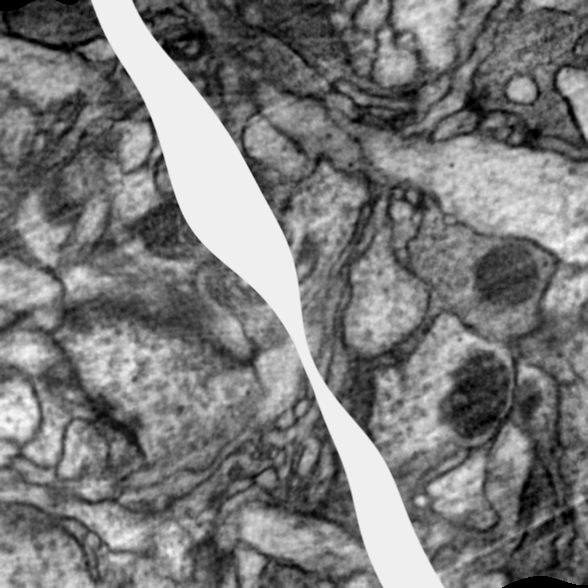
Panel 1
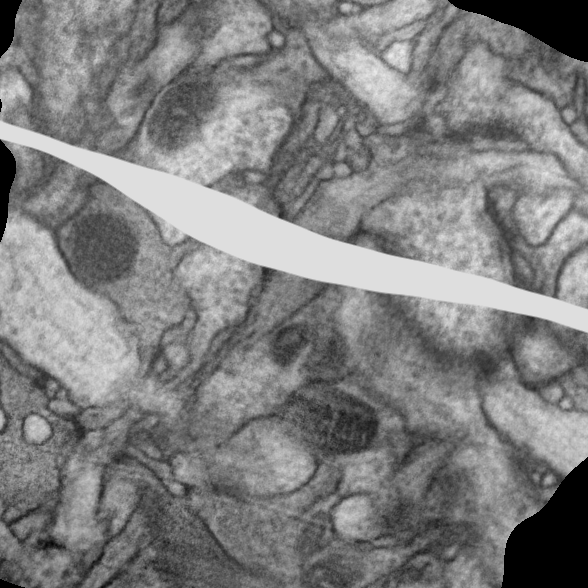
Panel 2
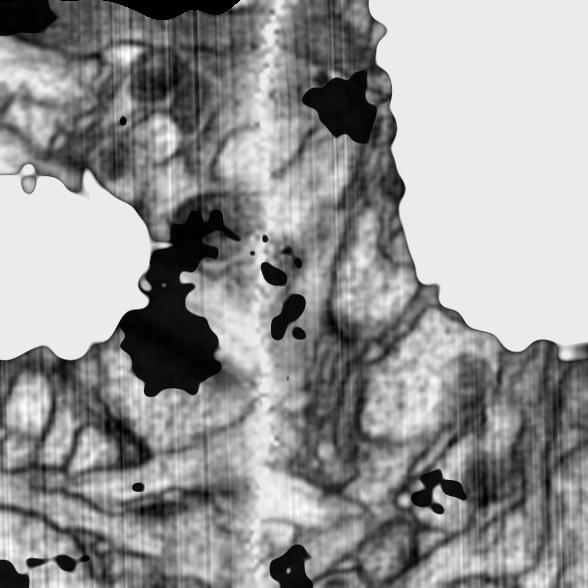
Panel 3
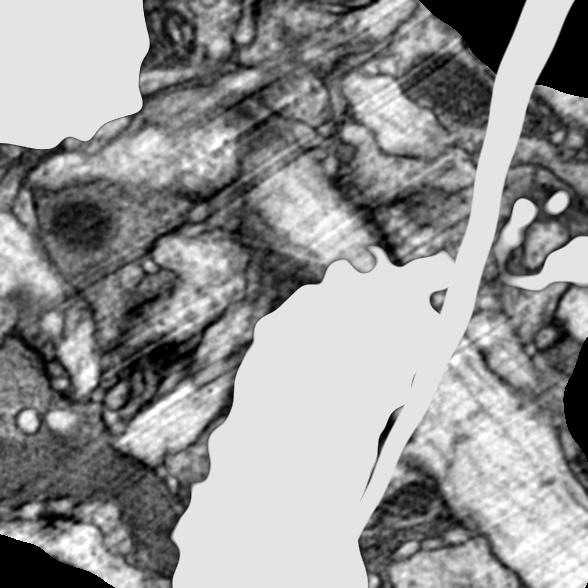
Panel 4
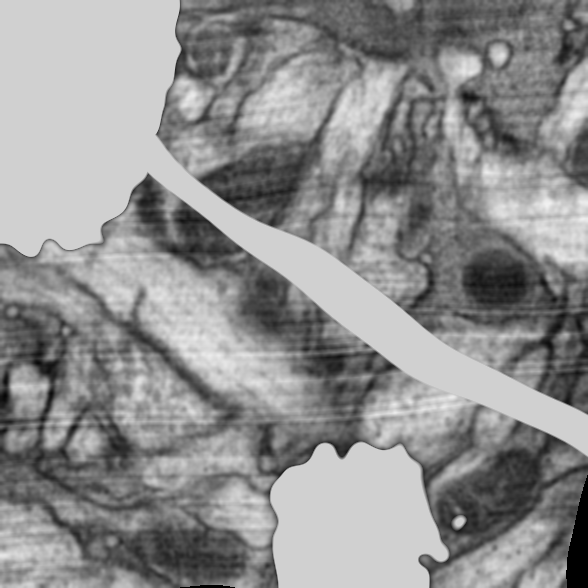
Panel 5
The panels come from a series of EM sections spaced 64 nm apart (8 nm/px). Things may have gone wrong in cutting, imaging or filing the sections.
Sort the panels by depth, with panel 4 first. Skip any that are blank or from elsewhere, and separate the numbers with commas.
4, 5, 3, 2, 1

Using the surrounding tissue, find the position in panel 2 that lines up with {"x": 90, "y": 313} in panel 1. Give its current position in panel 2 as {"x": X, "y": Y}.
{"x": 467, "y": 368}

